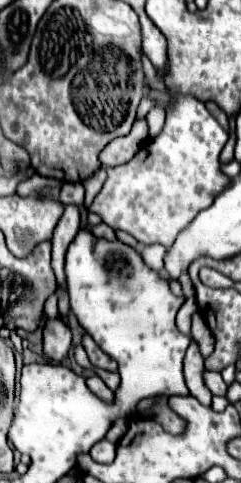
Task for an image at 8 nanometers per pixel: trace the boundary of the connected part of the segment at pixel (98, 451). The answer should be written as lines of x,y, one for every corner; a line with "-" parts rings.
99,440
93,448
91,448
91,456
95,458
95,462
101,462
101,464
109,464
109,462
113,462
113,458
115,458
115,444
113,442
109,442
109,440

